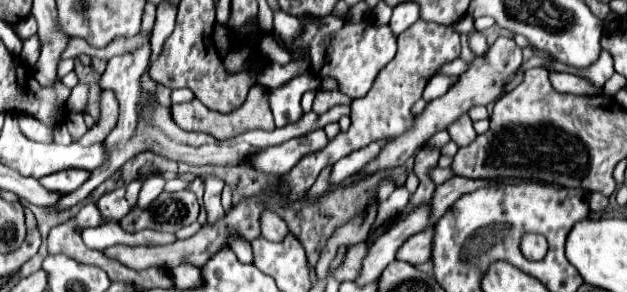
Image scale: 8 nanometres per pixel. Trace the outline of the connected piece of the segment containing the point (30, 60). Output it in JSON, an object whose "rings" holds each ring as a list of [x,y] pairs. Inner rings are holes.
{"rings":[[[31,36],[31,40],[23,42],[21,58],[25,58],[29,66],[35,66],[35,62],[39,58],[39,40],[37,40],[37,36]]]}

